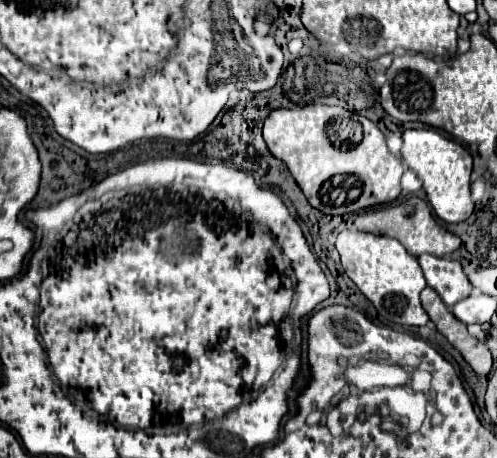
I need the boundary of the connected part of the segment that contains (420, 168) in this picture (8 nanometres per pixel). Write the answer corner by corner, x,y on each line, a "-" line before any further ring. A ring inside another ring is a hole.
406,129
402,134
402,158
410,170
422,178
426,196
444,222
464,222
474,204
470,200
470,172
472,172
472,156
454,140
448,140
431,129

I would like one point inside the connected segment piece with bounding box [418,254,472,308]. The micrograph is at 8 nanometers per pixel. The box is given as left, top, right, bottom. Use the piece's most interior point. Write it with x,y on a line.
446,277

